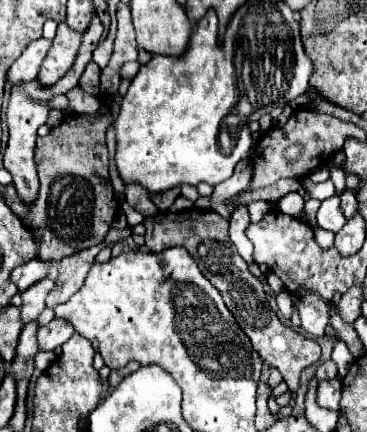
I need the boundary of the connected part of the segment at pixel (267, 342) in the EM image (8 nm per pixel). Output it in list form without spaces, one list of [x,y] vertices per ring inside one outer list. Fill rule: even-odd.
[[[185,210],[185,212],[163,212],[155,218],[145,218],[145,246],[151,252],[161,252],[171,246],[185,246],[191,256],[195,256],[205,278],[221,292],[225,306],[235,316],[237,324],[251,338],[253,348],[259,356],[275,366],[289,390],[295,392],[299,388],[299,374],[308,366],[316,363],[321,355],[321,348],[315,340],[303,338],[299,332],[285,326],[277,314],[271,310],[267,302],[265,288],[259,278],[249,272],[247,262],[237,254],[237,248],[229,240],[229,222],[211,210]]]

